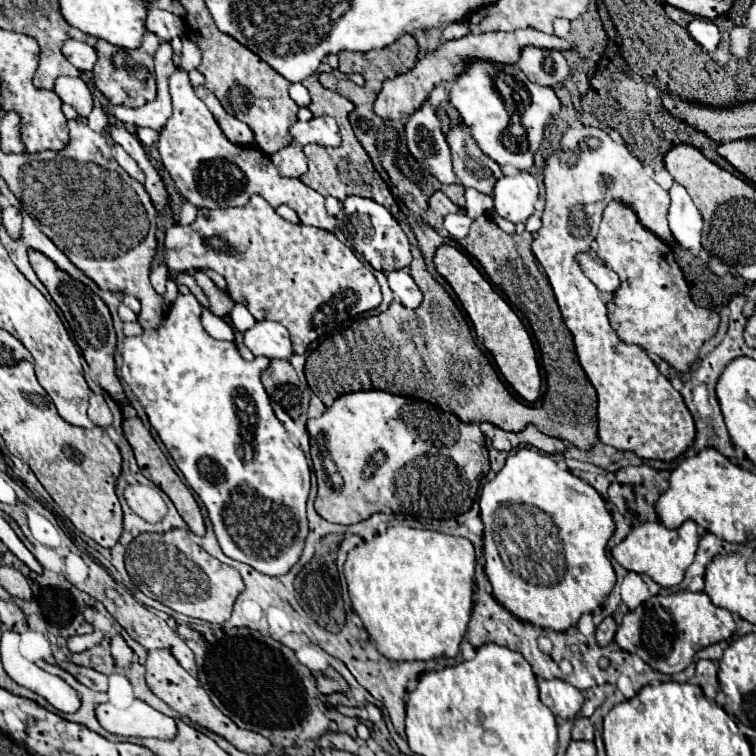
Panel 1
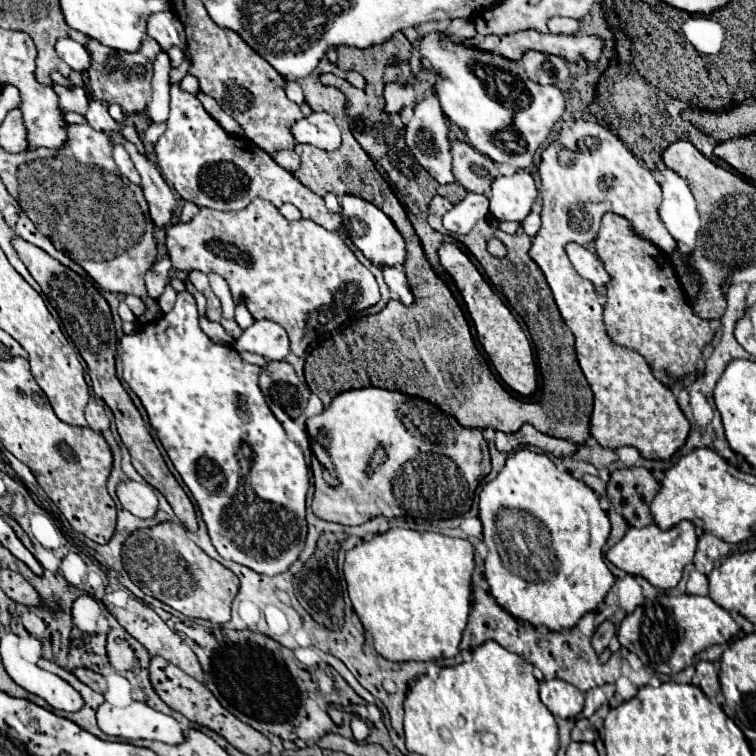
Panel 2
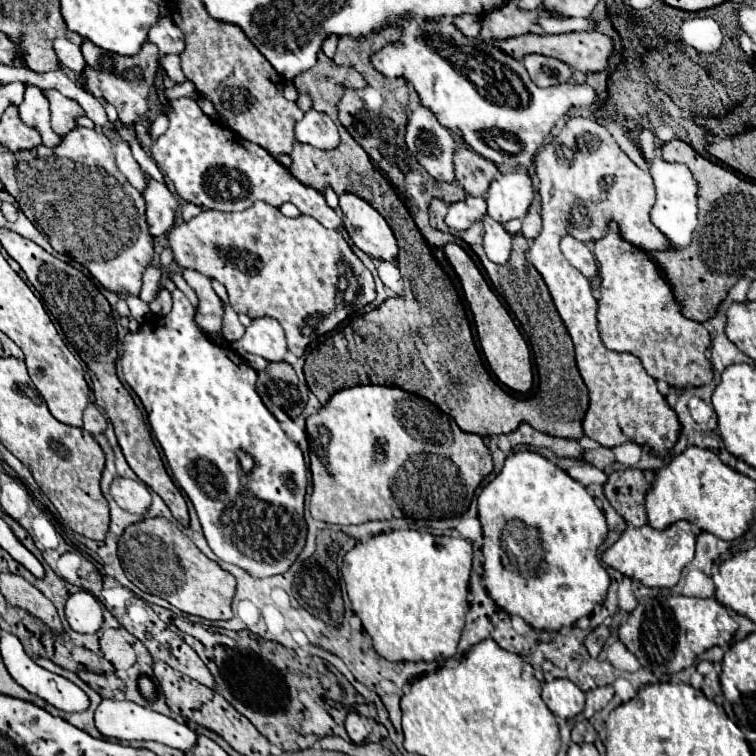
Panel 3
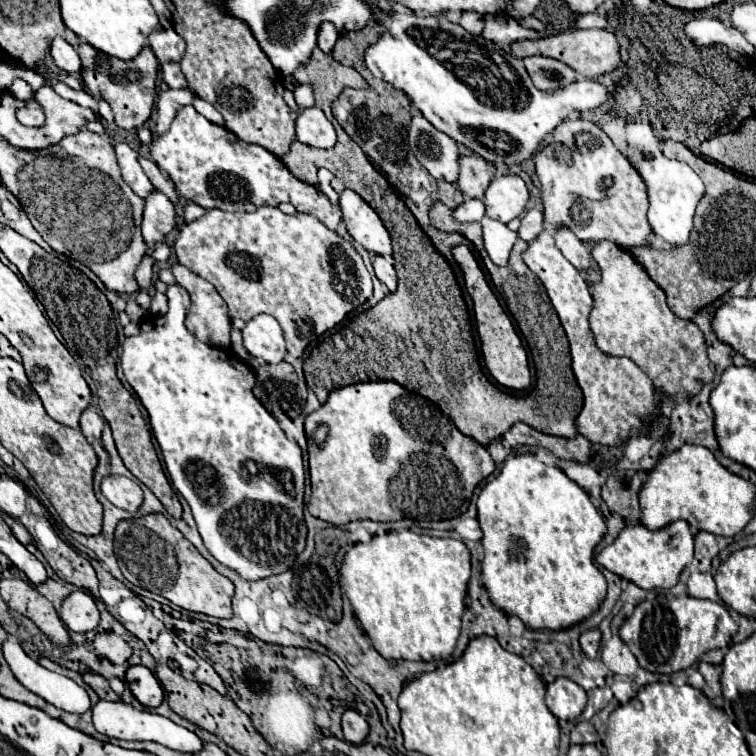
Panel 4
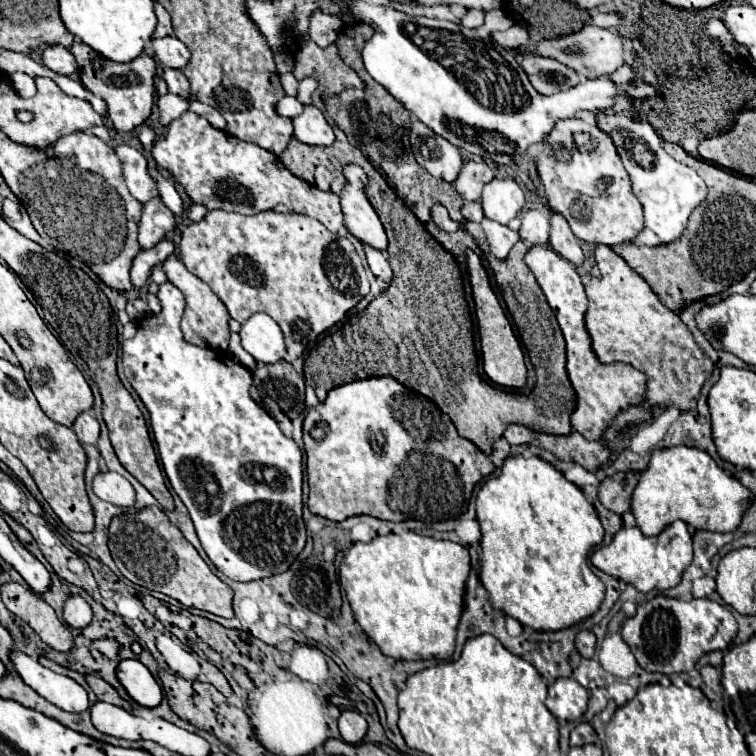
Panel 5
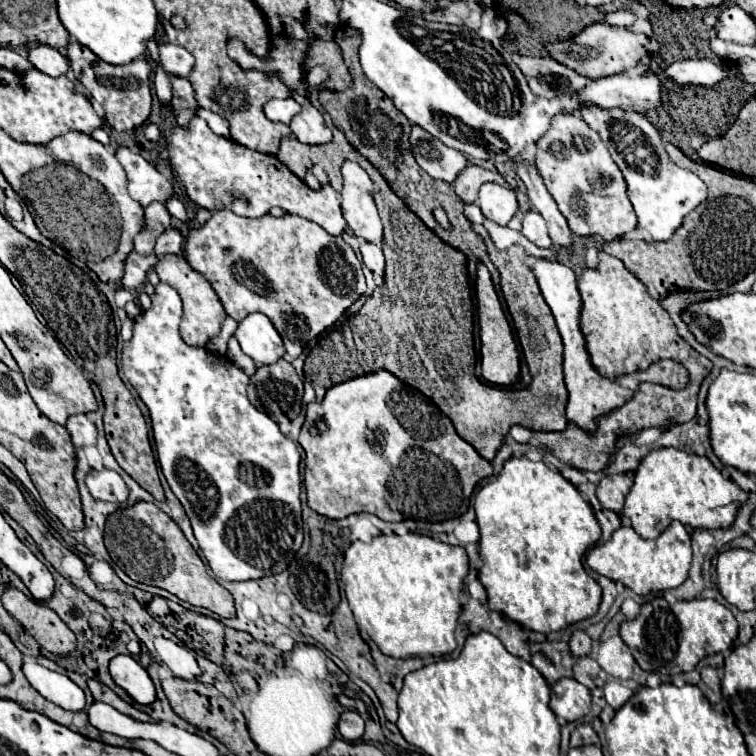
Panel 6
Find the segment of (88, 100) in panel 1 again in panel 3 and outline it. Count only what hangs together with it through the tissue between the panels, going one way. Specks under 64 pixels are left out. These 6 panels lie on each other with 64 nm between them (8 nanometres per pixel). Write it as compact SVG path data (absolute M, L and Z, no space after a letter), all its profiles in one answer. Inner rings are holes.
M45 90L44 94L50 104L51 126L60 136L64 136L76 126L74 118L84 116L84 110L76 100L62 96L58 90Z

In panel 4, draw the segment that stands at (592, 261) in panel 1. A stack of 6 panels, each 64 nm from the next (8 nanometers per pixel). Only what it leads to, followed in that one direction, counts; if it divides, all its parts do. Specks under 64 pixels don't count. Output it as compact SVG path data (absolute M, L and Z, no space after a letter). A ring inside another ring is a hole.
M560 228L556 234L556 246L564 254L568 262L572 262L578 270L588 270L592 256L582 240L578 240L568 228Z

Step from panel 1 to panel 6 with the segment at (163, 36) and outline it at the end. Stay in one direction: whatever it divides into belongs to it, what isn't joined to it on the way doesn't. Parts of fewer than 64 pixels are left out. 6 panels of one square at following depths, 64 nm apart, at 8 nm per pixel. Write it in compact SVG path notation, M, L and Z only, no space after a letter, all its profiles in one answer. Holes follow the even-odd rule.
M160 44L158 52L160 52L160 64L166 72L182 76L182 78L186 78L190 74L190 70L194 66L194 56L184 46Z

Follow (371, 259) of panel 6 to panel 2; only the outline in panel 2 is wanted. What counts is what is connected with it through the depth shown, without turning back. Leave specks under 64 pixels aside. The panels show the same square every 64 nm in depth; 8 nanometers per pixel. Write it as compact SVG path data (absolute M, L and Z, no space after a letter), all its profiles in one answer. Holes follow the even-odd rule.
M390 266L390 268L382 268L382 272L384 272L384 280L386 280L390 292L404 306L412 306L416 298L412 294L412 288L408 288L408 278L404 276L404 268L402 266Z

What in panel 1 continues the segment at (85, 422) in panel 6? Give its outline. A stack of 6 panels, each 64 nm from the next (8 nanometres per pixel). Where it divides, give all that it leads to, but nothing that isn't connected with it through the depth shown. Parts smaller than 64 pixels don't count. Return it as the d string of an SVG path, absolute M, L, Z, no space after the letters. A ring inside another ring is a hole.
M92 394L90 398L90 408L88 408L88 416L96 426L110 426L112 424L112 412L104 400L102 394Z

